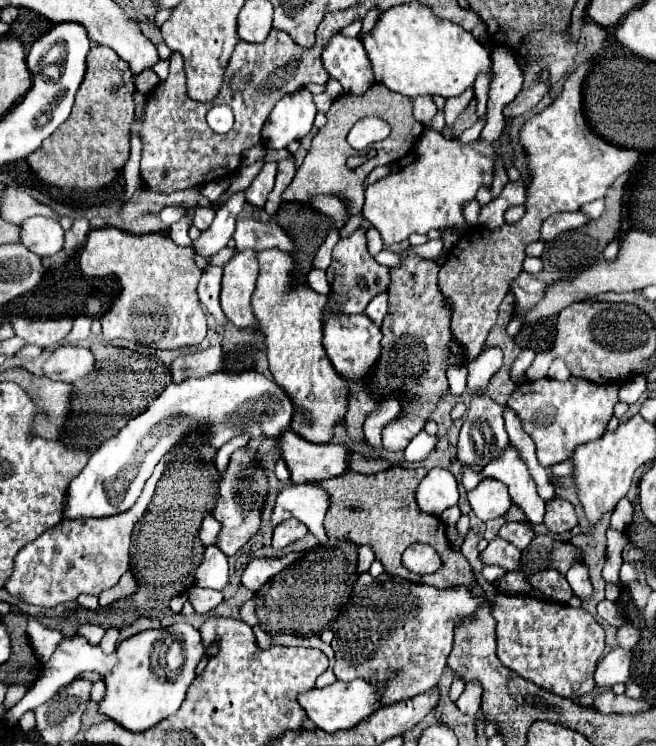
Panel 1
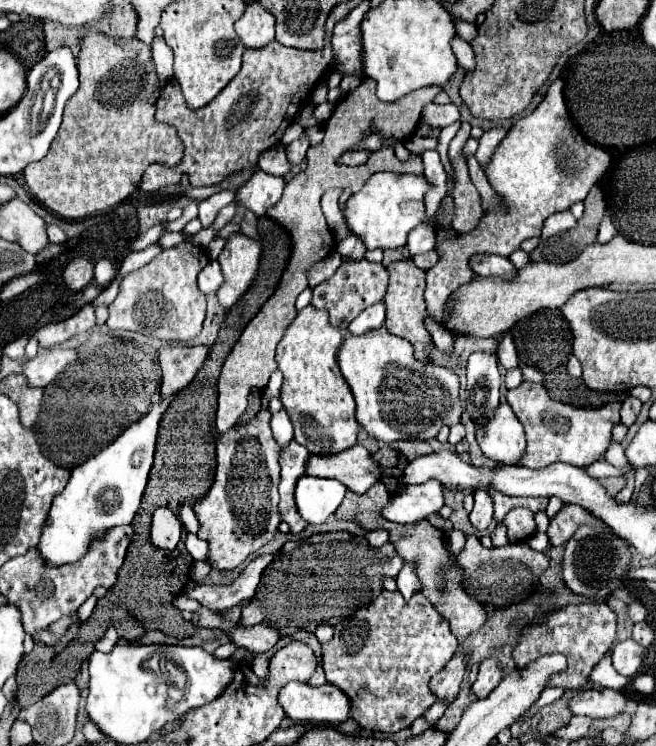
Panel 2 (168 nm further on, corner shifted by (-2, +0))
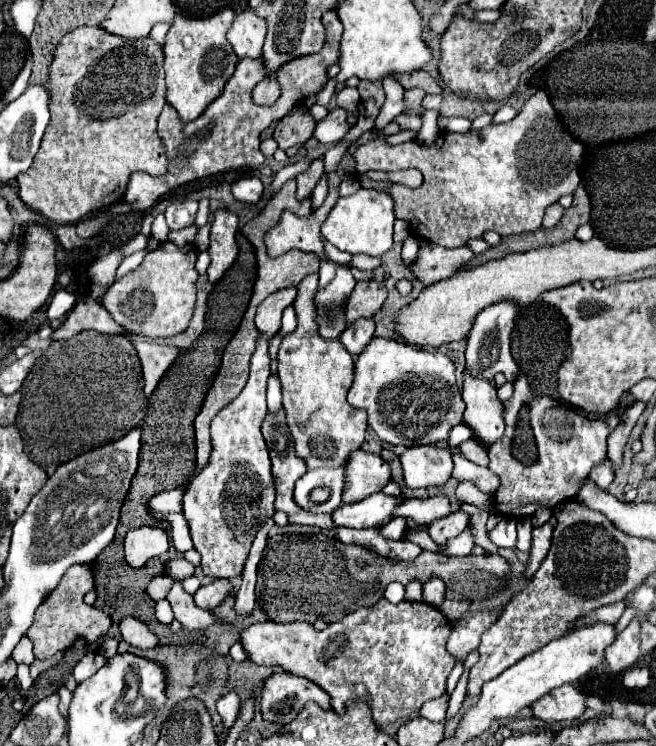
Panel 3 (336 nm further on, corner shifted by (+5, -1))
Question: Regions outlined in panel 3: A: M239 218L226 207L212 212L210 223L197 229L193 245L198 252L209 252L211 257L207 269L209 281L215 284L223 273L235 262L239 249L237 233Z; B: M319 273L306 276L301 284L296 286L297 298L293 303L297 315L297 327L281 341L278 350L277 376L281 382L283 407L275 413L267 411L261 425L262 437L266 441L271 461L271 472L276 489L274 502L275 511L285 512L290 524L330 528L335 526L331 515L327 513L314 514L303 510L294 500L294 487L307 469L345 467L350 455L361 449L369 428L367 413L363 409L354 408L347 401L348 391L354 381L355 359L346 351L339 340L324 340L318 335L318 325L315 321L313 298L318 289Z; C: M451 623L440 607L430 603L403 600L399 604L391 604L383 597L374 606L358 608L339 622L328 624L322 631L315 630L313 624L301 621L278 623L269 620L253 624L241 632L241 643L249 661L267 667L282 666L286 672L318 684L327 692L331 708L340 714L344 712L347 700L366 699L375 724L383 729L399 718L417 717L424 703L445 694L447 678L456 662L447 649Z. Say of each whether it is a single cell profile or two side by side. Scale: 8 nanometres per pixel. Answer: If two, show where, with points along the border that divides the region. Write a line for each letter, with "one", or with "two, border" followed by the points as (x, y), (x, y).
A: two, border (210, 222), (208, 236), (207, 250)
B: two, border (283, 407), (285, 422), (293, 437), (294, 450), (304, 461), (307, 468)
C: one

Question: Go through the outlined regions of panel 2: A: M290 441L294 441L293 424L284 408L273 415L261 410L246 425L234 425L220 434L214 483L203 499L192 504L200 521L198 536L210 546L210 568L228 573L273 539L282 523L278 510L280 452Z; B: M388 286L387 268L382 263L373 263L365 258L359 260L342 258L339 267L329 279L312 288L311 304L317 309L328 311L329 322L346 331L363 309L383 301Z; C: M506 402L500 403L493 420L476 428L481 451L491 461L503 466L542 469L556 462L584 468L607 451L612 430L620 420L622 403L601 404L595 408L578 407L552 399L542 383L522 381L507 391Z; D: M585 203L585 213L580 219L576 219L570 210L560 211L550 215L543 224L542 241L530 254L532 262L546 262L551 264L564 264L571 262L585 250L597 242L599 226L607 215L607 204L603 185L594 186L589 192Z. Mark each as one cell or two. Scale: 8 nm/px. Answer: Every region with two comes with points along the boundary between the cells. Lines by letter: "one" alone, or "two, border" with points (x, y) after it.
A: two, border (272, 415), (269, 420), (271, 434), (281, 450)
B: one
C: two, border (506, 401), (525, 435), (525, 450), (519, 464)
D: two, border (577, 220), (571, 228), (542, 239)

